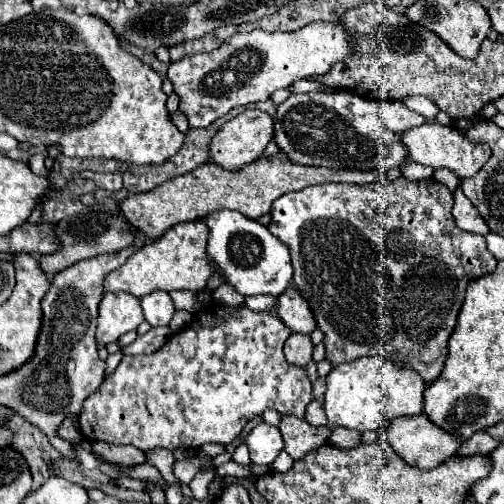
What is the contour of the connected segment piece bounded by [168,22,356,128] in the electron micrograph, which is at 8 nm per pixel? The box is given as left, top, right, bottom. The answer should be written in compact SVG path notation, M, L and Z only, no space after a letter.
M312 22L296 32L264 32L234 34L220 48L208 54L186 56L172 62L168 78L180 96L180 110L186 114L190 128L208 128L214 120L232 108L262 102L280 88L288 88L296 80L308 80L328 74L334 64L356 54L356 36L338 22Z

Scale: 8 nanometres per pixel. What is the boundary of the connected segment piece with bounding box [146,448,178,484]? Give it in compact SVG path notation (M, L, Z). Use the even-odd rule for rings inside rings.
M166 448L148 450L148 452L146 452L146 460L148 460L152 466L156 466L156 468L162 472L162 476L166 478L166 482L168 482L168 484L178 484L178 482L176 482L176 478L172 476L174 454L172 454L170 450L166 450Z

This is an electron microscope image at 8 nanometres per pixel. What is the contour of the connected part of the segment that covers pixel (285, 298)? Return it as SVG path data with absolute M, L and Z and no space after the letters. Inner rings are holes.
M288 286L288 290L278 296L276 314L292 332L312 334L318 328L308 302L300 296L296 286Z

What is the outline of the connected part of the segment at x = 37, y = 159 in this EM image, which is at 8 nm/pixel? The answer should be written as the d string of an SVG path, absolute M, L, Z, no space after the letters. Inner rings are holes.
M34 154L34 156L30 156L30 160L28 160L28 168L30 168L34 174L48 176L48 170L44 168L44 156L42 156L42 154Z

